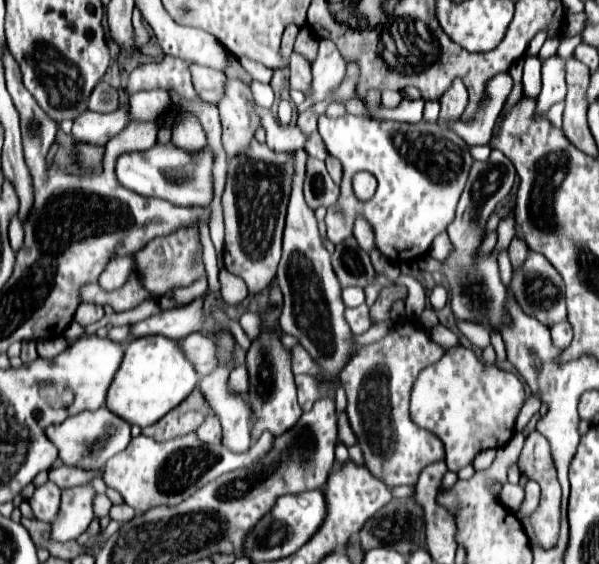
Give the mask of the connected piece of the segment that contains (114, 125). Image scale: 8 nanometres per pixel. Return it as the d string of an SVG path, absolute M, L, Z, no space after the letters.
M129 104L117 106L117 110L107 112L107 114L87 110L75 120L73 136L77 142L105 146L115 134L119 134L131 122L133 122L133 118L129 112Z

